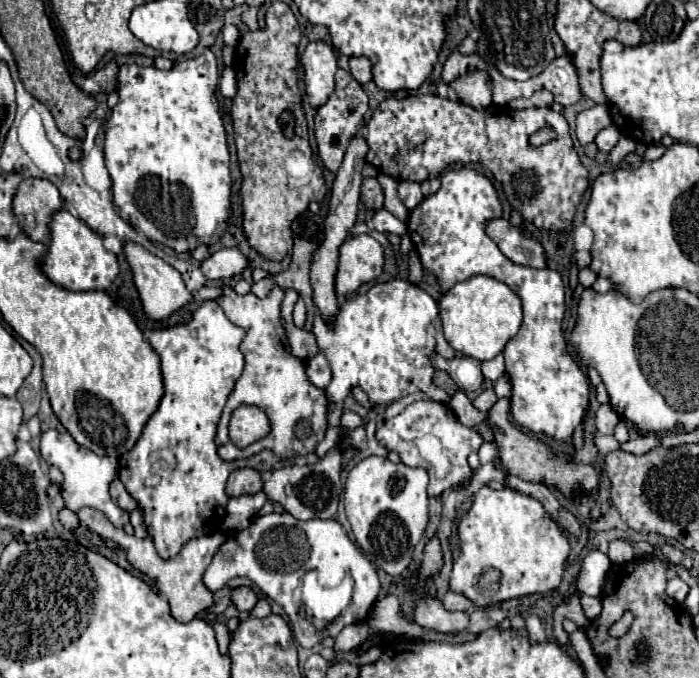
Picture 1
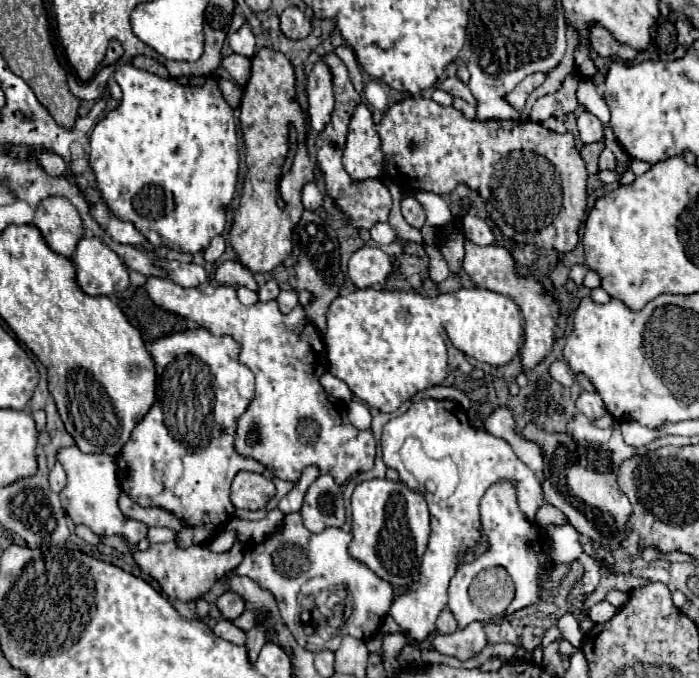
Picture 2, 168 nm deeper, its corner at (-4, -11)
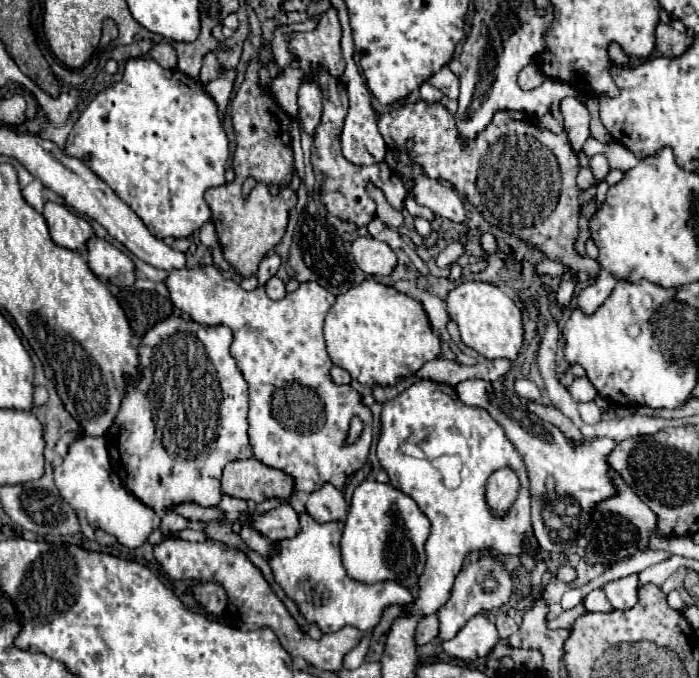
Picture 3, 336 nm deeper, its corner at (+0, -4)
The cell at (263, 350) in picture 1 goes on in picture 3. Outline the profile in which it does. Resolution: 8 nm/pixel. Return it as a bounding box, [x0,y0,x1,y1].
[166,266,372,490]

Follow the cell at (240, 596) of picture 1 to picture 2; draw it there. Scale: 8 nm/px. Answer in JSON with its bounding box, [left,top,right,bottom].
[216,591,246,621]

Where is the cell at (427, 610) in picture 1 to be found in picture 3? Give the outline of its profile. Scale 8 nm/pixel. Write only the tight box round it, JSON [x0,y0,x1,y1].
[442,614,500,662]

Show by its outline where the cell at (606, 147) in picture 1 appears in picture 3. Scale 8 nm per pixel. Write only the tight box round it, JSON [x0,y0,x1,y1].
[590,154,610,184]

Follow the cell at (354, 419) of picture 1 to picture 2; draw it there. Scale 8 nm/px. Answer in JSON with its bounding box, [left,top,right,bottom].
[348,399,370,429]

